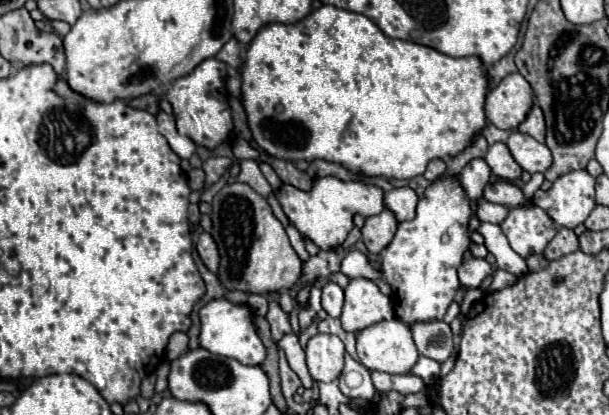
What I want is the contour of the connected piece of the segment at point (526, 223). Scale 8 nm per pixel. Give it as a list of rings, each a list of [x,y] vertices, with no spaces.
[[[535,205],[509,209],[509,215],[501,223],[501,229],[509,239],[511,249],[521,257],[543,253],[545,245],[557,233],[555,223],[549,219],[549,215]]]

